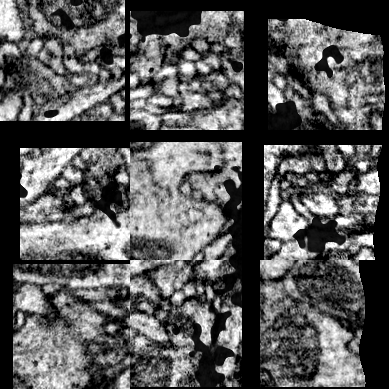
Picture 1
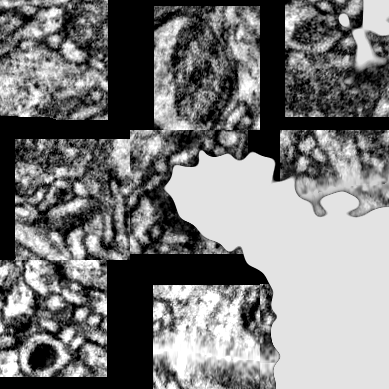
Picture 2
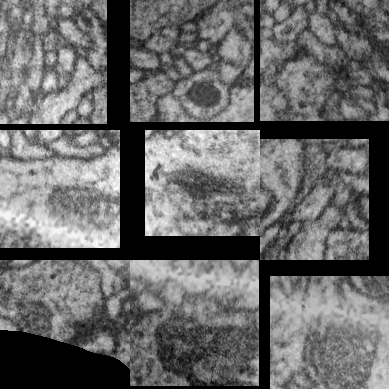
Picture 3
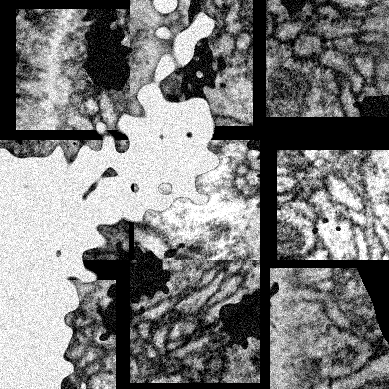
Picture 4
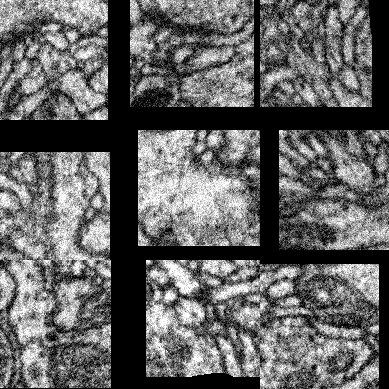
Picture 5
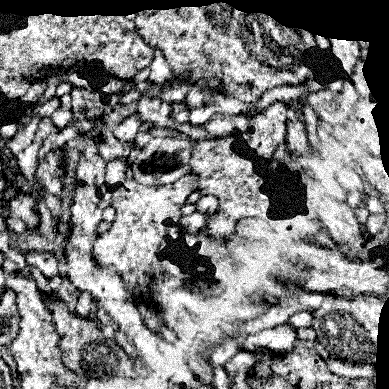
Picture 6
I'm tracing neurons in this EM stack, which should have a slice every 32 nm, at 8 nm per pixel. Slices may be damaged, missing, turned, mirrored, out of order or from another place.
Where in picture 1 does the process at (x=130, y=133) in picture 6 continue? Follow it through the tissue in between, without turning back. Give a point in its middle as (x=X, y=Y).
(x=165, y=81)

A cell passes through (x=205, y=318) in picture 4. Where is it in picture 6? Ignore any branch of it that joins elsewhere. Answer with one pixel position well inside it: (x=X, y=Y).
(x=62, y=118)

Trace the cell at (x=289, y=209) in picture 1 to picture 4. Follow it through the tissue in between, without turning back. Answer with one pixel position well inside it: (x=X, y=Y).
(x=340, y=193)

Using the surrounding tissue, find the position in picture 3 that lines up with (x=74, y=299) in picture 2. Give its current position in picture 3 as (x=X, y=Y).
(x=185, y=40)

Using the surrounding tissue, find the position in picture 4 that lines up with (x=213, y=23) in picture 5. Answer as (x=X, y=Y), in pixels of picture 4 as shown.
(x=26, y=54)

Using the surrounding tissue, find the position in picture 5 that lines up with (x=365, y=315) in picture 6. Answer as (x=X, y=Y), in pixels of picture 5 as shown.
(x=355, y=278)

